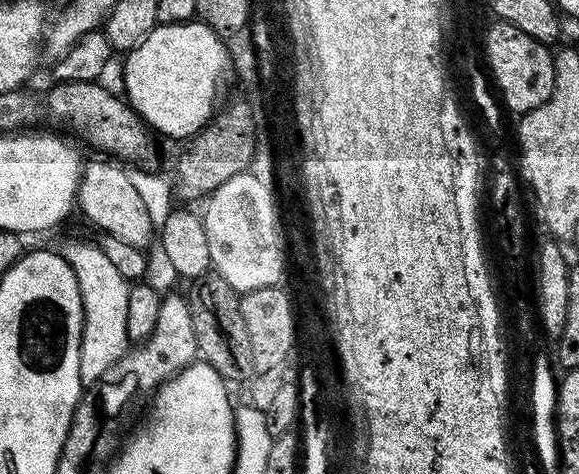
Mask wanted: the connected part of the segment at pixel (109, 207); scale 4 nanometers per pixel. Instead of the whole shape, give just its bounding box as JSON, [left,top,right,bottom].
[75,158,153,249]

